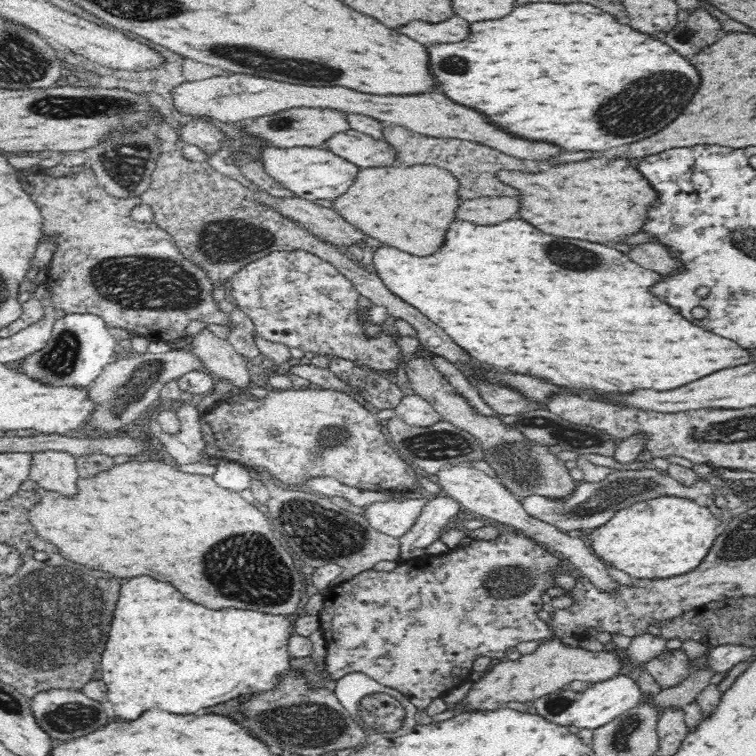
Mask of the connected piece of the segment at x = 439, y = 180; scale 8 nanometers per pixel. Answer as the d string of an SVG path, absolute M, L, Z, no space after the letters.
M438 166L368 168L358 172L356 182L346 194L332 198L332 208L365 237L376 238L382 244L414 256L426 256L436 252L448 224L454 220L458 206L456 186L456 178Z

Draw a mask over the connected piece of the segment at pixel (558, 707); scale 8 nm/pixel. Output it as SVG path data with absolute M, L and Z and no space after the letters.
M616 675L606 682L596 683L584 692L572 692L568 688L560 689L552 694L543 696L534 701L533 711L552 724L561 727L576 726L594 730L611 723L624 712L638 706L643 701L643 694L639 686L626 675Z

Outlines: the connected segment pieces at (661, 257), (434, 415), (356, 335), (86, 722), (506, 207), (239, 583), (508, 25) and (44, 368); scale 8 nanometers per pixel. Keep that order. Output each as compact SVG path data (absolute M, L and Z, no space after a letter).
M652 242L632 246L626 252L626 256L632 258L632 262L640 264L642 268L648 268L648 270L654 270L660 274L674 272L678 268L678 262L674 258L670 258L670 254L666 253L666 250L660 244L652 244Z
M410 392L404 394L395 408L397 417L413 427L429 427L431 424L444 421L440 414L427 400Z
M306 251L273 252L259 261L247 264L230 281L235 304L248 315L255 326L256 336L264 340L280 343L290 348L300 348L304 352L330 357L342 357L358 364L374 366L378 370L390 370L392 362L400 356L399 346L393 337L380 335L370 338L364 333L365 327L358 323L354 308L358 304L359 292L352 283L330 263Z
M54 688L35 694L29 701L40 729L52 739L72 740L90 734L108 722L108 714L102 703L88 698L83 691Z
M484 196L476 200L462 200L456 218L468 220L474 224L498 224L502 220L514 218L518 212L518 200L516 198L496 198L496 196Z
M130 461L126 464L114 464L110 470L98 472L92 478L80 477L76 482L78 492L76 495L68 496L52 490L41 490L42 498L37 504L32 504L28 508L28 521L34 527L36 536L42 538L44 542L56 546L58 554L70 562L84 564L102 572L108 572L118 578L130 578L130 576L140 576L140 574L150 574L156 580L168 580L182 596L188 600L196 600L198 604L204 604L208 608L244 608L244 610L256 610L260 612L272 612L276 614L291 614L296 610L301 600L301 590L303 587L302 576L298 576L298 568L294 568L292 556L280 546L279 536L274 530L270 530L268 515L262 514L254 505L250 505L240 494L219 488L212 477L200 476L200 474L186 474L177 467L168 466L163 462Z
M548 2L522 4L522 6L516 6L514 12L510 12L508 16L504 16L500 20L484 20L478 24L470 24L468 30L470 30L470 34L460 42L428 44L426 46L428 72L436 80L436 90L440 94L444 94L448 100L480 112L492 126L502 128L506 134L512 134L516 138L530 140L530 142L548 142L548 144L554 144L562 150L568 150L568 152L588 152L588 150L590 152L606 152L610 148L624 146L624 144L630 144L630 142L636 142L636 140L642 140L646 136L656 134L658 128L664 128L682 112L684 104L688 104L690 96L696 92L698 80L700 80L696 70L684 58L680 58L676 52L672 52L666 44L652 40L646 34L640 34L636 30L630 30L630 26L614 22L614 18L610 14L602 12L600 8L596 8L592 4L548 4Z
M71 314L58 319L53 325L51 337L46 346L28 356L18 364L18 372L44 384L44 386L90 386L103 368L114 361L114 346L118 343L108 333L109 328L96 315Z

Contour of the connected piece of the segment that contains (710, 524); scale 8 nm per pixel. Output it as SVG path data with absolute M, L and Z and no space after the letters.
M660 494L656 498L638 500L626 508L618 510L608 522L592 529L589 536L595 553L604 561L628 572L634 578L668 578L676 574L684 574L694 570L708 554L710 546L714 544L718 532L719 520L714 517L707 506L700 506L694 498L676 496L675 494Z

